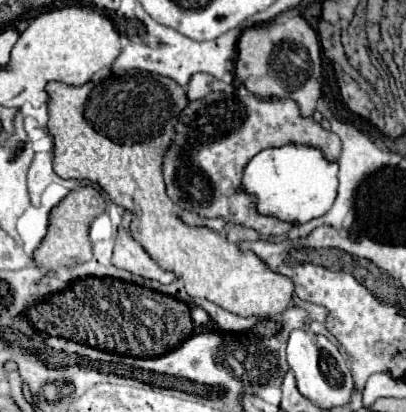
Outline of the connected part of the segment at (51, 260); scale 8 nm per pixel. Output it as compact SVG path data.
M77 188L69 192L49 214L49 228L43 242L33 252L35 264L47 270L55 270L59 266L71 266L77 262L87 262L91 258L91 242L89 242L89 226L91 222L105 210L105 200L95 188Z

